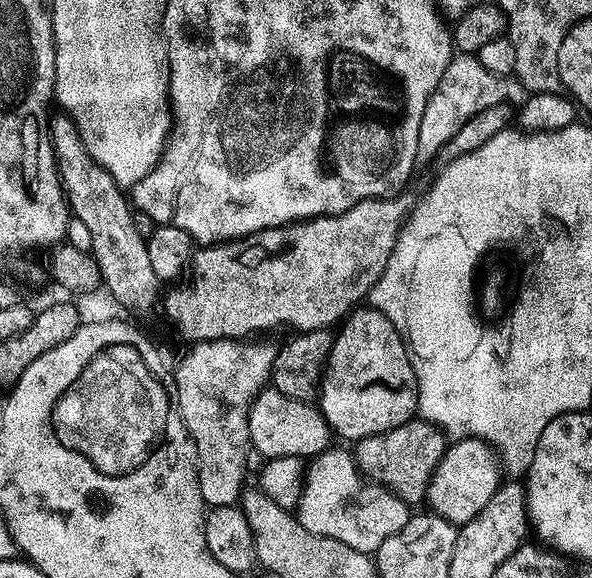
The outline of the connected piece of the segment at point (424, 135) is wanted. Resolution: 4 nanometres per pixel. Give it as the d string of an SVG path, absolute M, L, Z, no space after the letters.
M472 54L453 55L450 66L446 66L446 74L442 74L442 82L430 94L430 102L426 102L426 114L422 114L422 126L418 129L417 161L435 161L444 143L450 142L457 130L466 125L480 110L502 103L509 99L512 92L511 79L490 74L486 66L482 66L479 58Z

